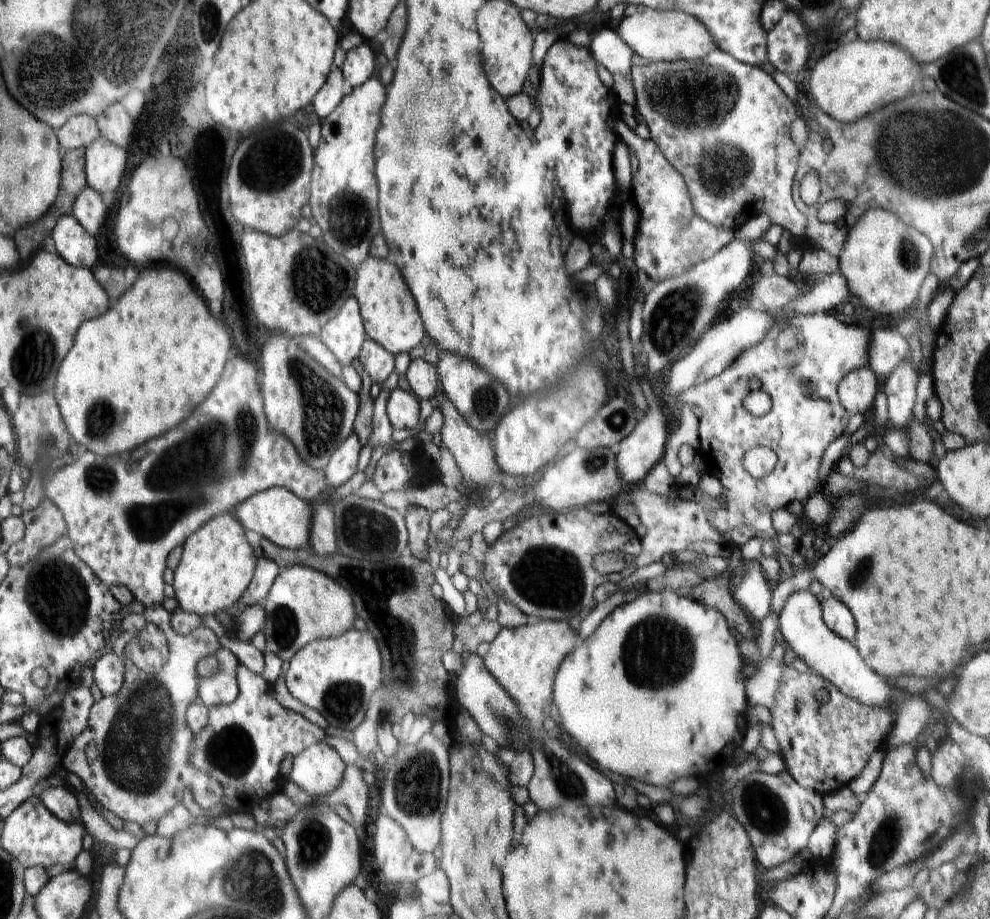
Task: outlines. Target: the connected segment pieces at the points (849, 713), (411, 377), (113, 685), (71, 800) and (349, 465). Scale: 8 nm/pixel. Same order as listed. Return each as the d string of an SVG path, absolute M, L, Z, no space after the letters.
M793 665L782 666L781 671L775 706L770 709L780 756L789 775L801 787L812 789L824 798L852 782L868 758L888 742L895 708L862 704L812 671L801 673Z
M424 358L411 359L405 376L418 399L428 400L436 394L439 379L437 368Z
M116 651L104 653L92 665L92 674L103 696L117 695L124 682L124 663Z
M48 787L42 792L40 800L60 820L78 823L81 819L76 795L69 787Z
M351 435L335 449L324 468L327 484L339 487L352 477L359 475L356 464L361 446L357 435Z

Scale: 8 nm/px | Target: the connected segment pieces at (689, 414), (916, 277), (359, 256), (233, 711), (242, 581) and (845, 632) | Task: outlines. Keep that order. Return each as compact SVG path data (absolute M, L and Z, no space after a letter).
M687 404L682 406L682 418L678 429L667 436L665 451L662 461L667 466L668 472L676 478L682 470L678 453L683 444L694 448L699 444L699 420L694 415L692 407Z
M874 207L864 212L850 229L838 259L838 272L862 307L878 314L908 314L918 300L922 281L931 272L933 244L925 234L902 222L896 214Z
M377 75L347 90L337 107L322 120L318 150L313 152L309 204L322 229L321 239L336 254L358 266L368 255L373 238L381 230L379 192L375 175L375 136L387 93Z
M239 664L237 666L237 672L235 675L239 686L238 698L229 705L208 707L209 721L207 726L202 729L202 732L195 735L194 743L191 744L191 761L192 764L195 765L196 771L202 771L206 772L206 774L210 774L212 778L215 778L222 785L221 802L226 805L229 812L232 812L233 810L236 813L249 814L251 813L251 807L253 809L254 806L257 806L264 800L266 801L268 798L270 798L270 790L272 790L272 794L274 794L274 792L278 793L278 788L280 788L280 764L282 764L282 760L284 760L286 756L298 756L305 748L324 742L327 735L325 731L318 727L318 725L310 723L310 721L308 721L301 714L288 710L286 707L282 706L282 704L278 704L278 702L276 702L276 698L274 698L274 690L272 690L270 683L266 682L264 678L260 678L260 676L256 676L256 674L252 674L252 672L248 672L248 668L245 665Z
M233 513L216 516L183 544L179 563L173 572L178 608L198 616L226 613L236 606L240 596L246 594L256 567L256 556L246 540L243 524Z
M826 593L821 601L822 618L840 638L855 644L857 626L850 609L834 595Z

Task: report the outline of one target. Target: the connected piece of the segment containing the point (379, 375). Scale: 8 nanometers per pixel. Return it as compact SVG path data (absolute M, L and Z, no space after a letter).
M366 338L357 357L373 382L382 385L394 372L395 355L372 339Z

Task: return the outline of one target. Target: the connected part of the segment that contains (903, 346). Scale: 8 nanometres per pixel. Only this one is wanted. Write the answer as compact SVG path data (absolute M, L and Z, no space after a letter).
M875 329L869 334L868 364L878 376L890 376L910 352L905 336L896 329Z

